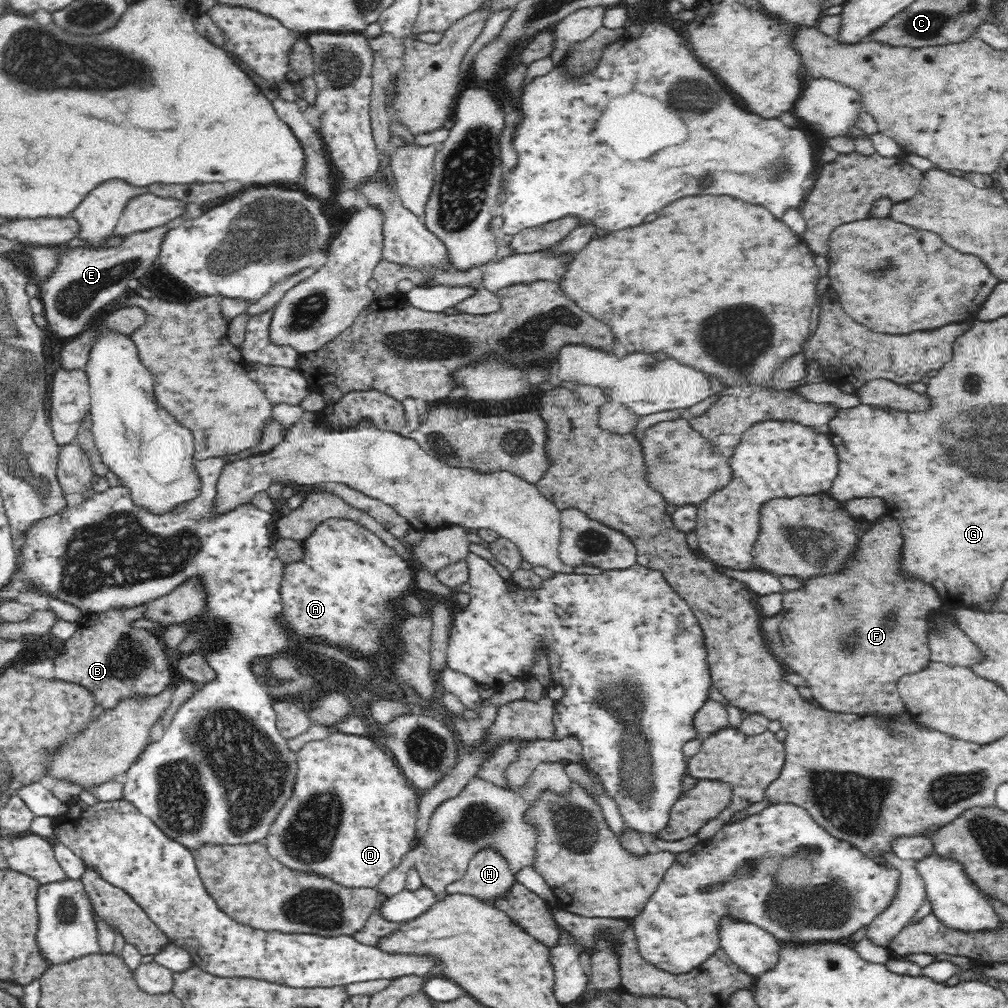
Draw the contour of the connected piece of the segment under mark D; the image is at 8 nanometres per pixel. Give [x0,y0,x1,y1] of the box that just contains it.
[261,730,421,888]

